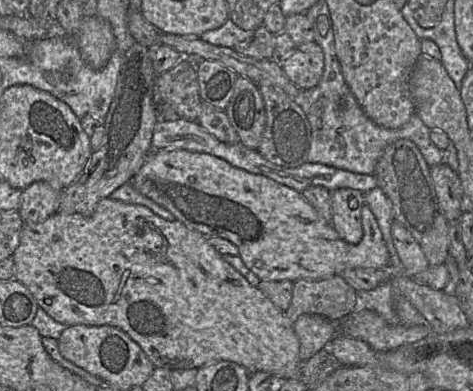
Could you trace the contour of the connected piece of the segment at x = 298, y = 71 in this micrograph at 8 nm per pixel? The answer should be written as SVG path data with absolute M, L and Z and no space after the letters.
M317 43L298 47L282 62L281 67L286 76L300 90L315 87L324 71L324 53Z

